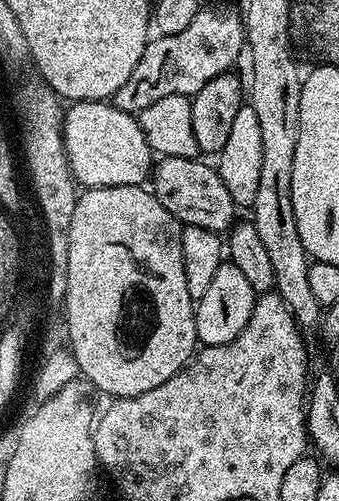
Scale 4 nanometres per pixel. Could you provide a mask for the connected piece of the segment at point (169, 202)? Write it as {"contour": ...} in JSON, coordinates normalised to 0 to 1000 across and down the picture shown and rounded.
{"contour":[[[475,313],[448,335],[448,381],[454,391],[525,437],[540,451],[602,451],[602,459],[664,465],[693,445],[696,409],[684,387],[649,355],[640,333],[628,325],[605,327],[596,315]]]}

